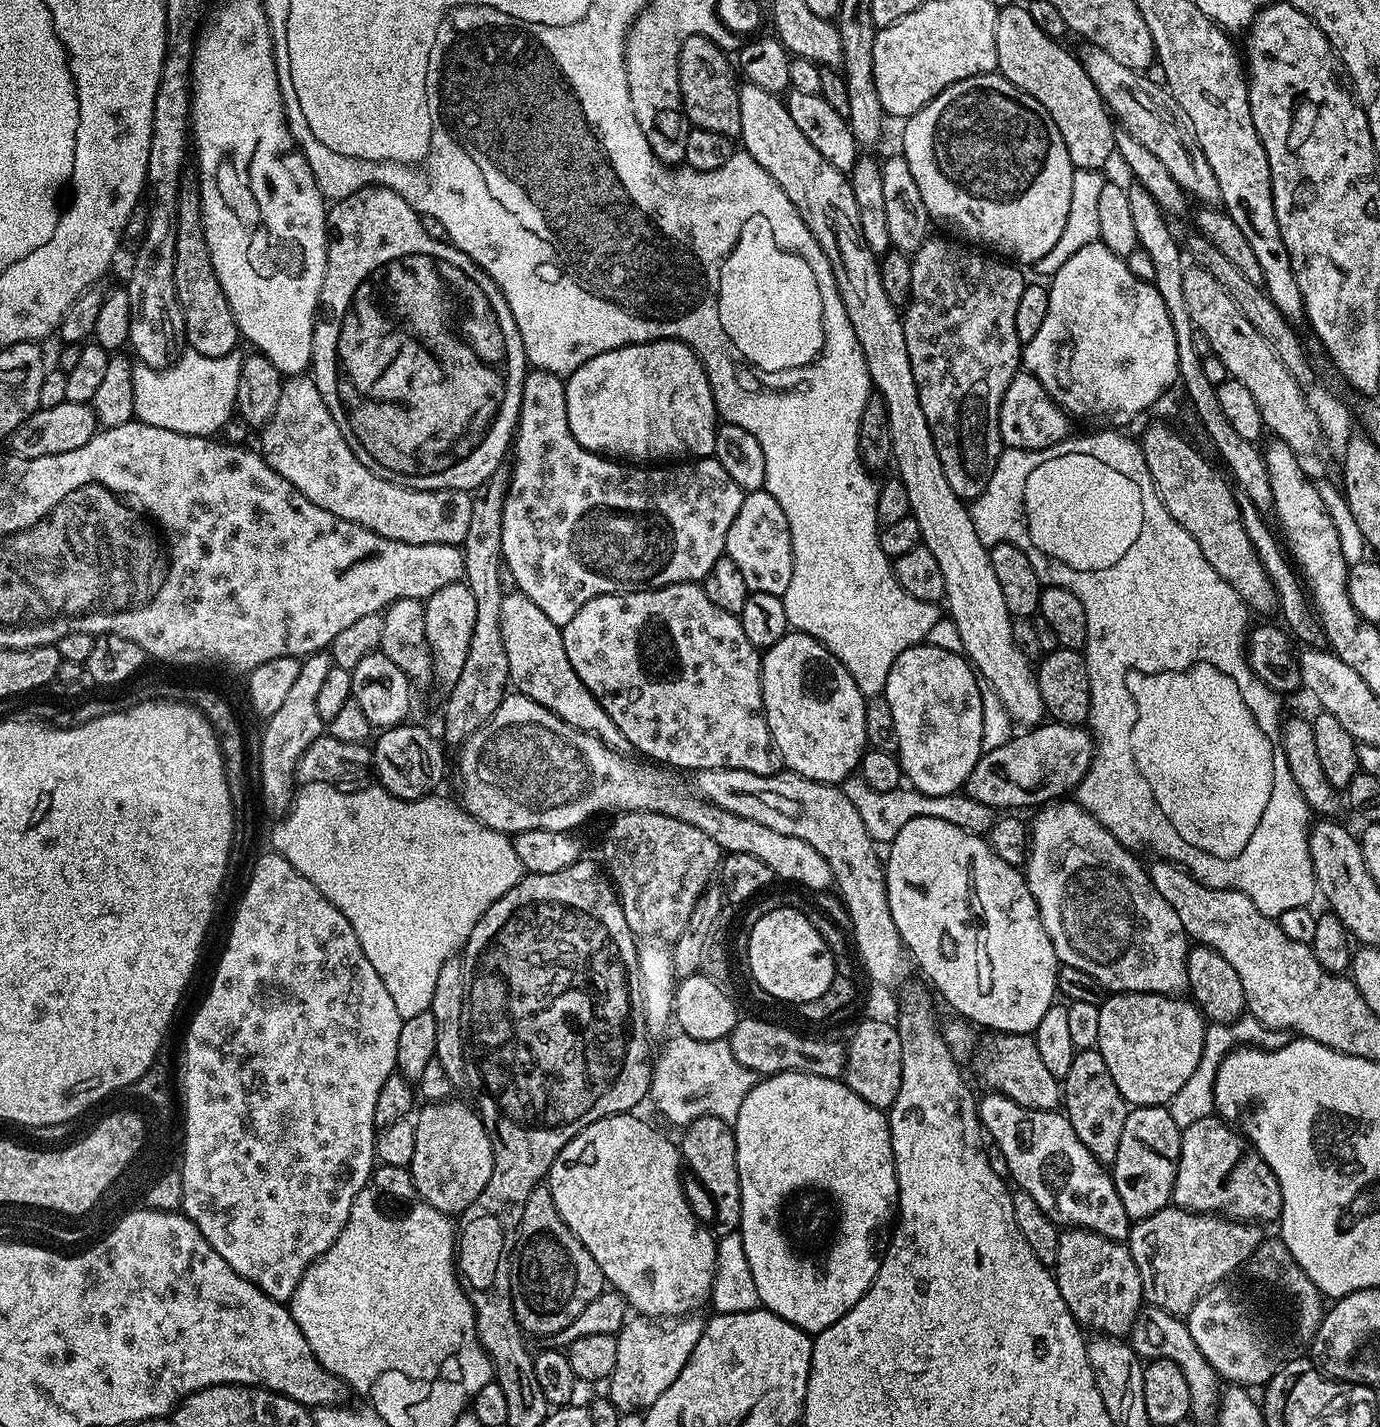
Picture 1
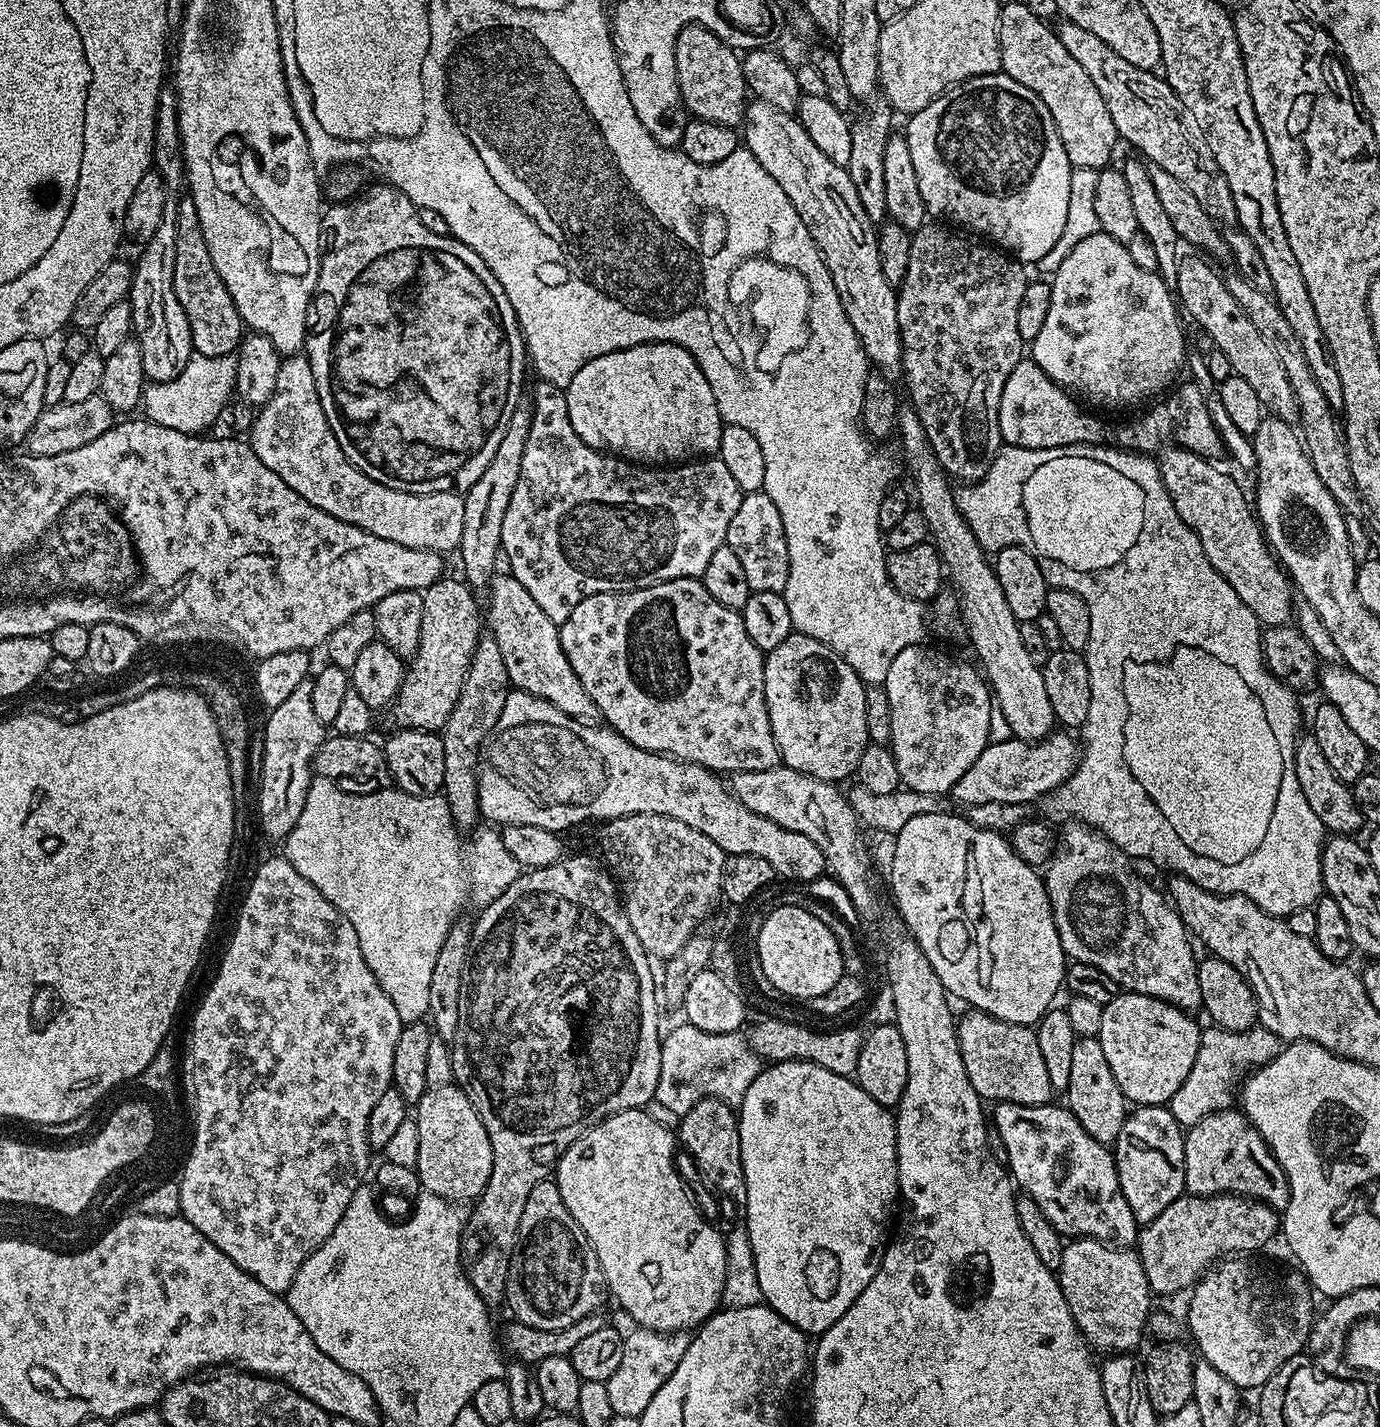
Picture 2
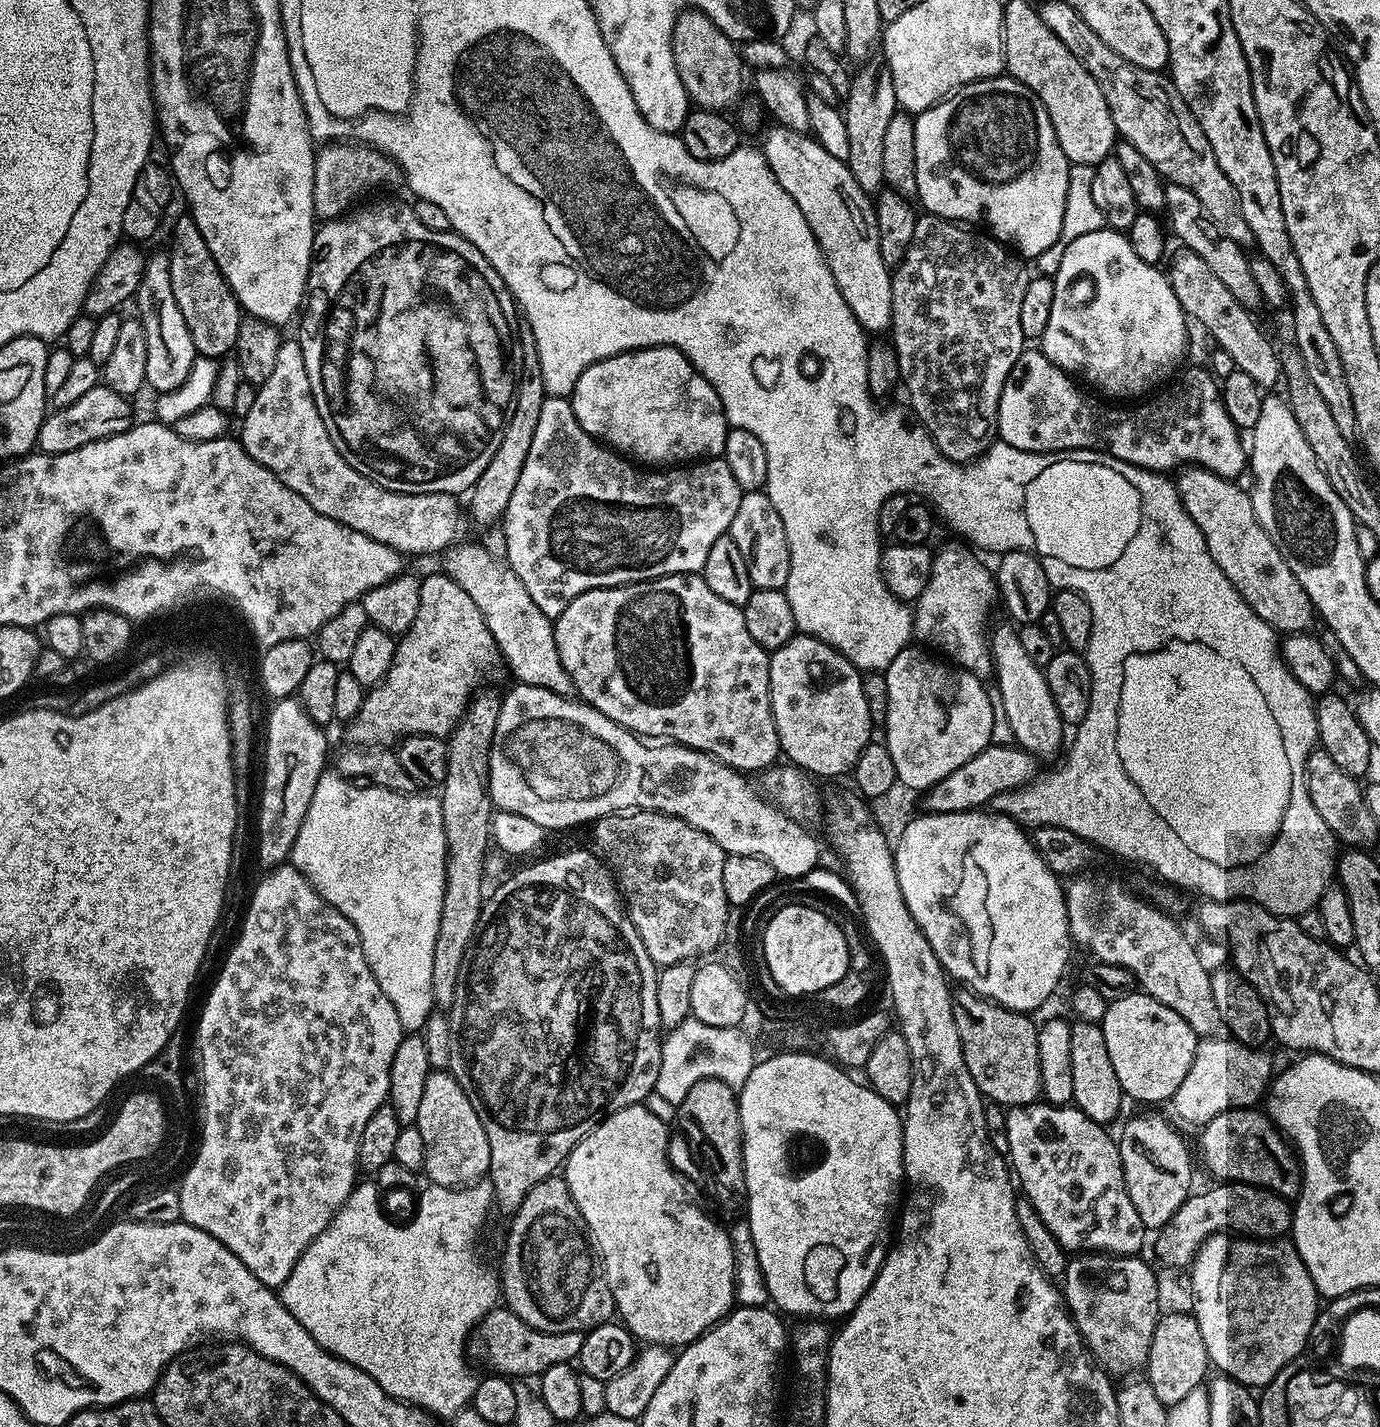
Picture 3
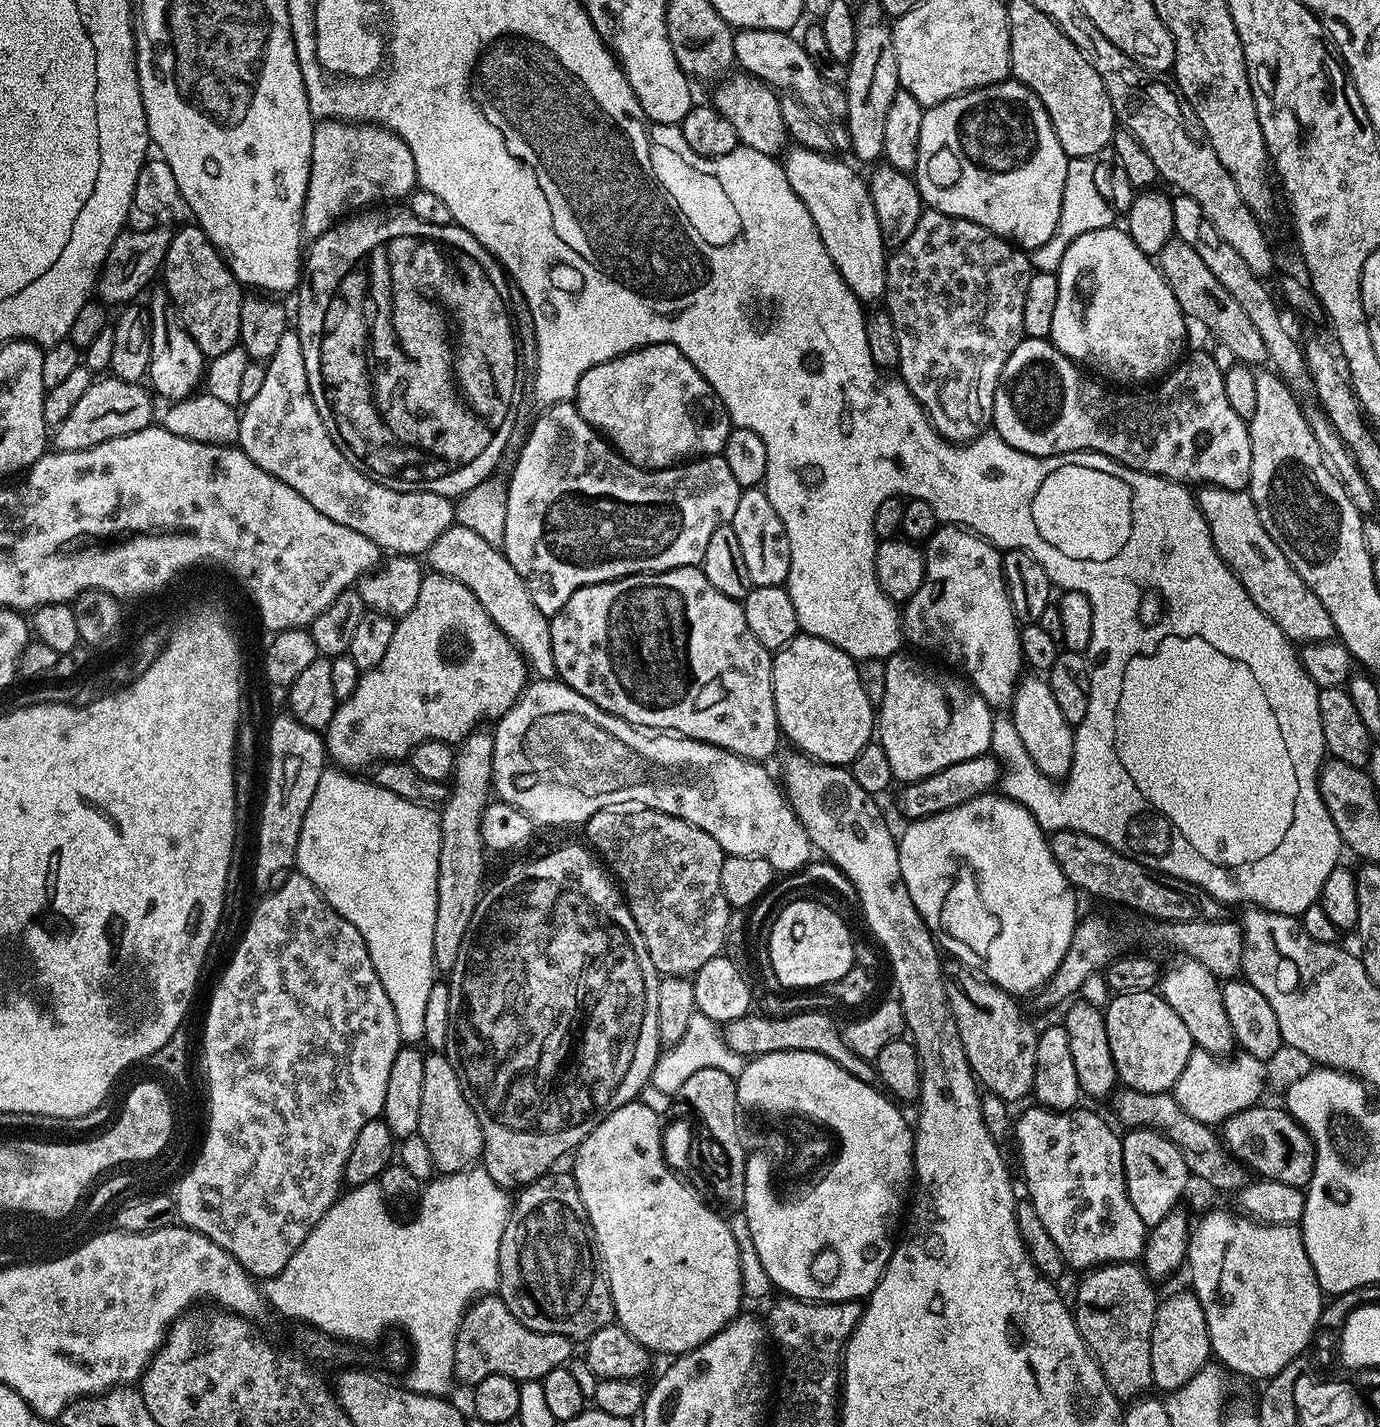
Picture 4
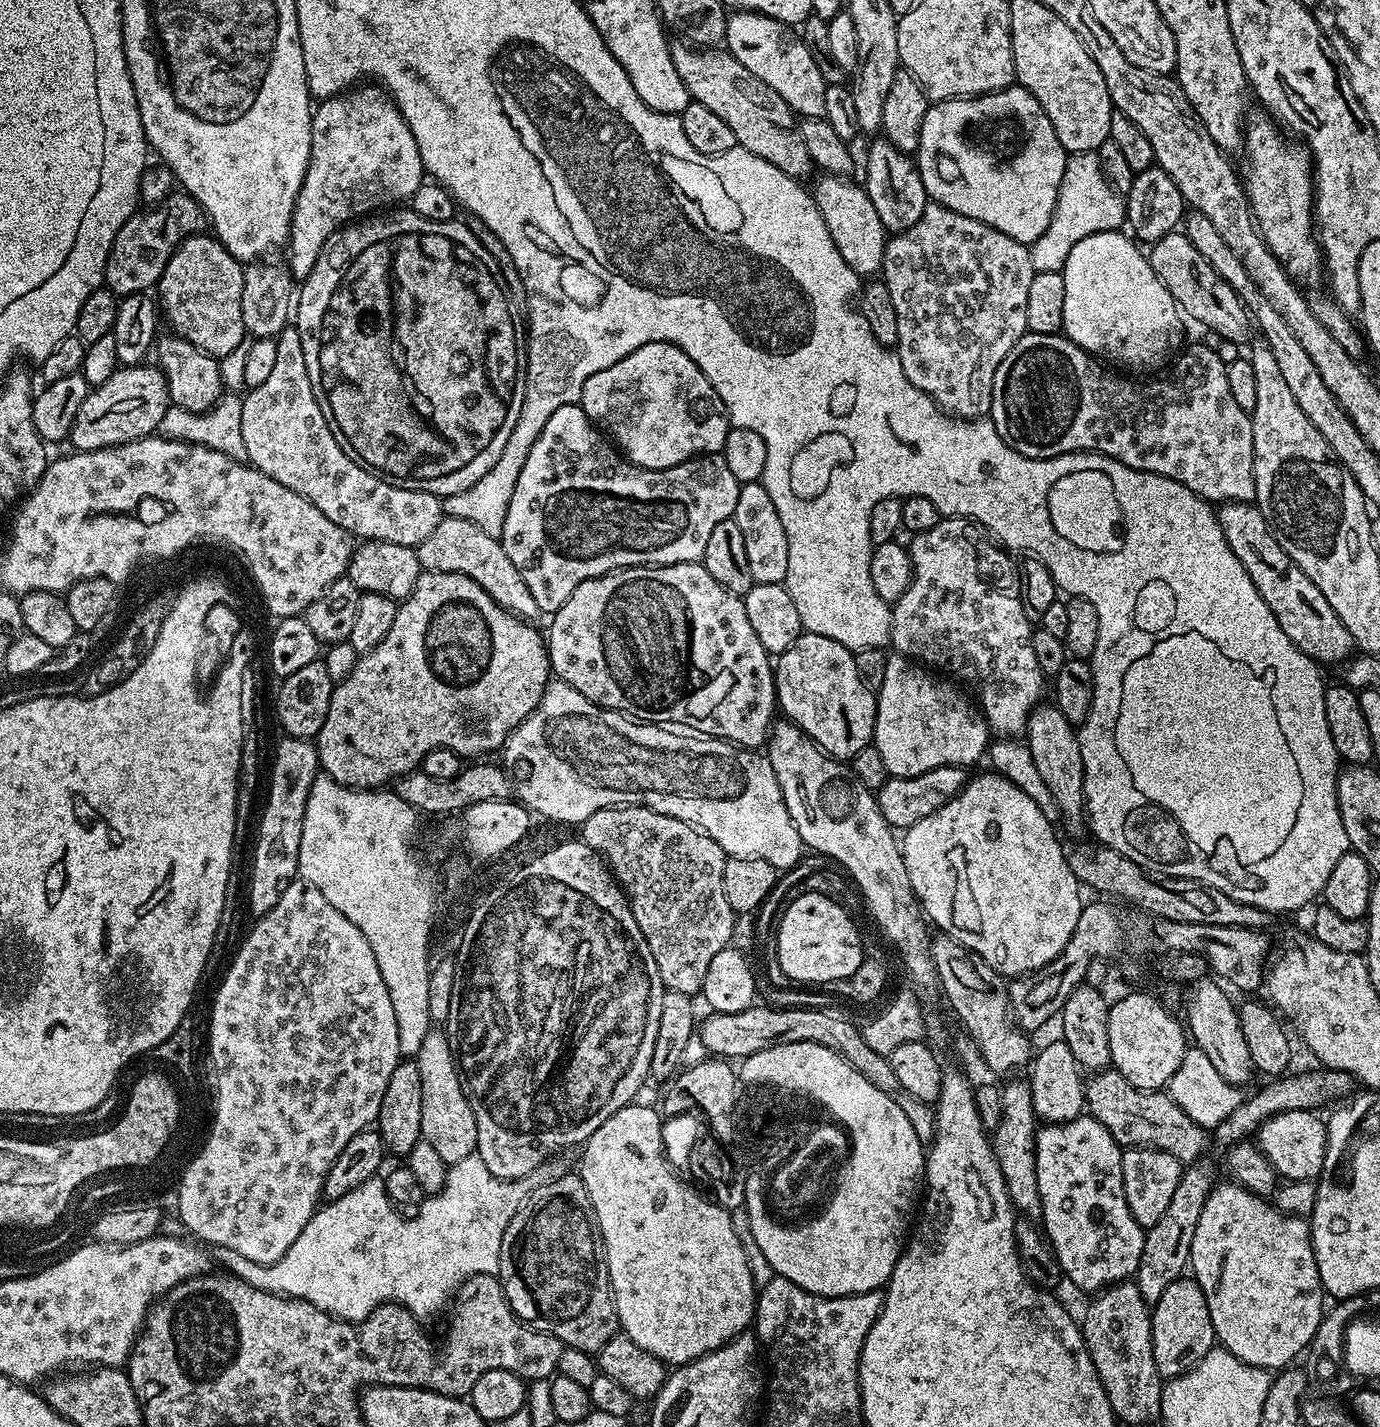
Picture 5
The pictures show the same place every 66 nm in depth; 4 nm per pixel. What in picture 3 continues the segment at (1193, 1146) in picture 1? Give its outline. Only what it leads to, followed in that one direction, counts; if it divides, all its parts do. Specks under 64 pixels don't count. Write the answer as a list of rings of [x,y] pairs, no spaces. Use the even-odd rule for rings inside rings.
[[[1255,1107],[1231,1108],[1214,1118],[1199,1129],[1200,1160],[1204,1168],[1216,1182],[1235,1182],[1238,1184],[1254,1184],[1258,1188],[1269,1188],[1285,1198],[1295,1198],[1300,1194],[1300,1162],[1287,1139],[1279,1128],[1268,1119],[1263,1111],[1255,1112]]]

